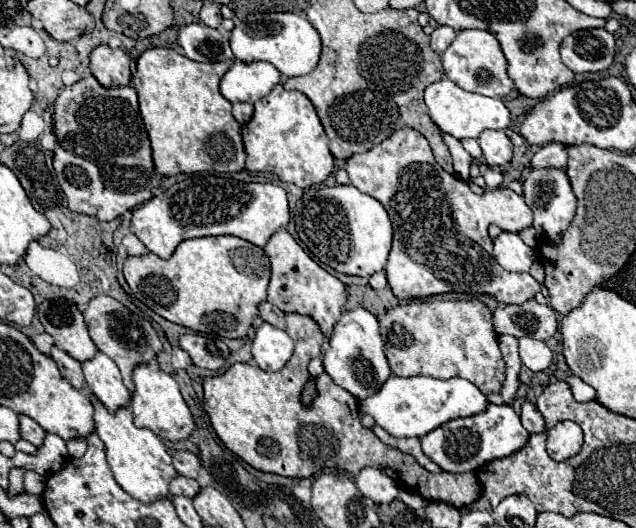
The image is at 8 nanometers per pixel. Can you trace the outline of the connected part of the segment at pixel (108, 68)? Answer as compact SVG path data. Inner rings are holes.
M98 45L90 53L90 71L102 87L122 87L130 83L130 57L122 49Z

